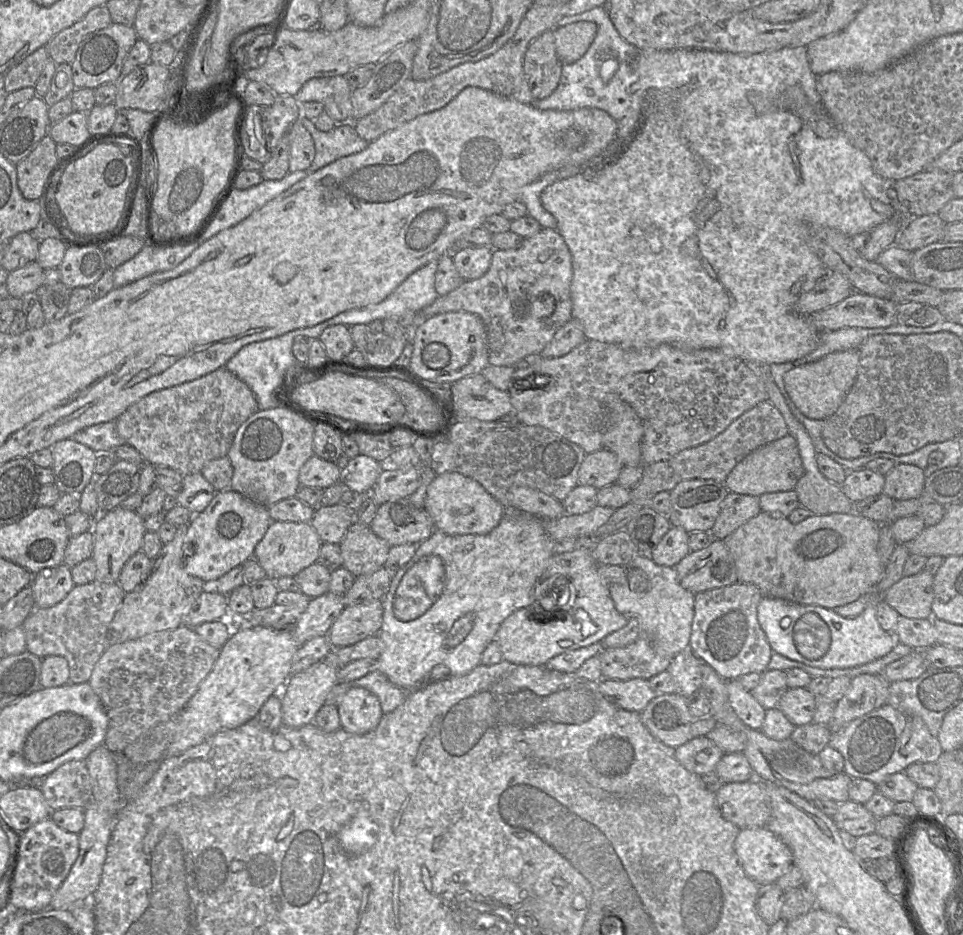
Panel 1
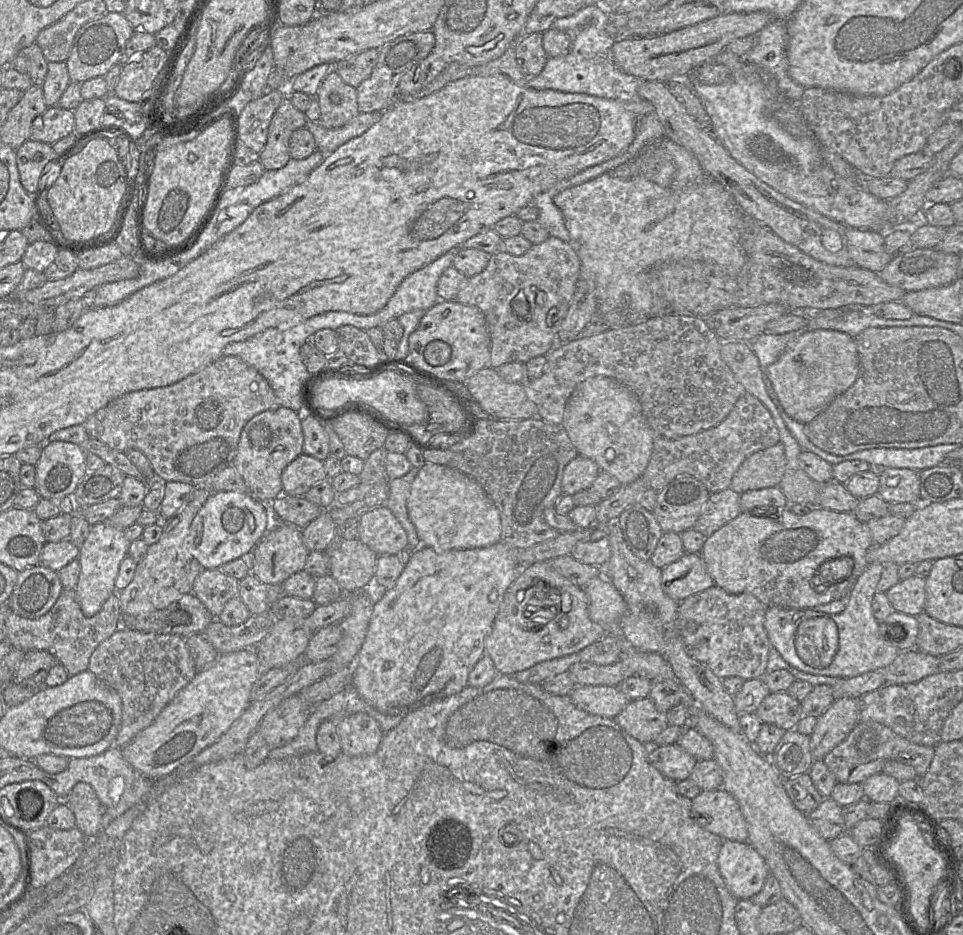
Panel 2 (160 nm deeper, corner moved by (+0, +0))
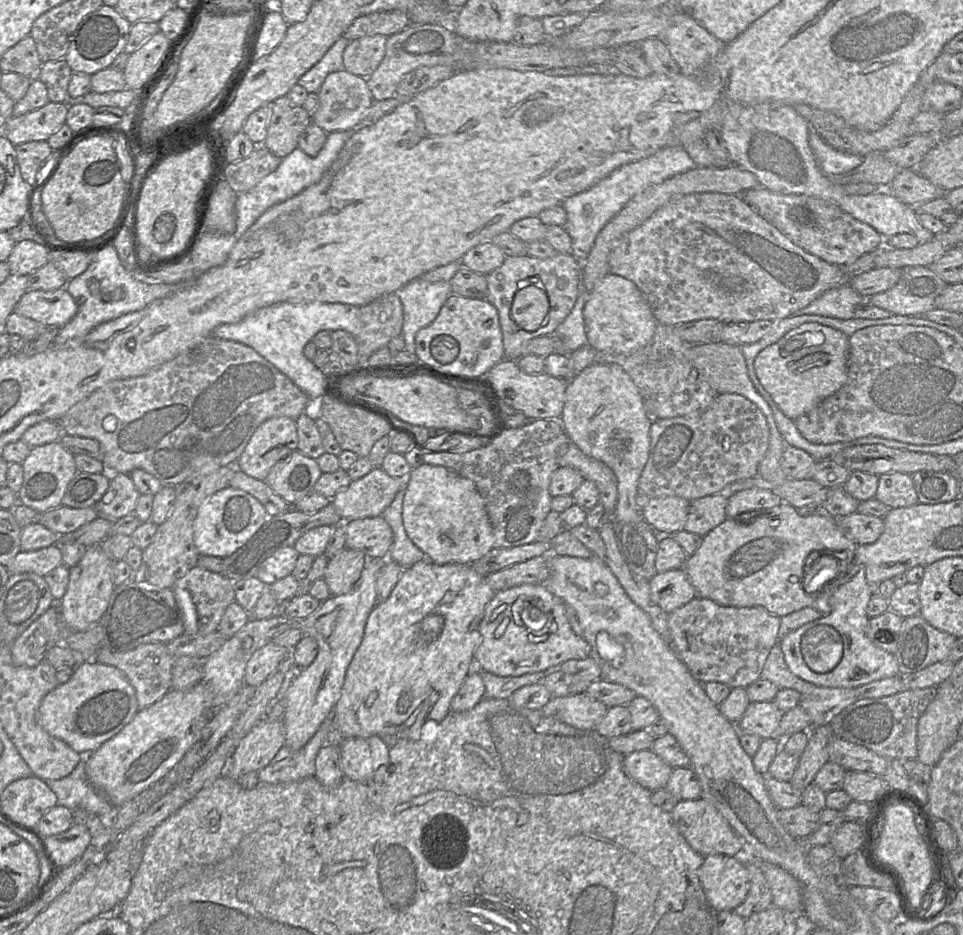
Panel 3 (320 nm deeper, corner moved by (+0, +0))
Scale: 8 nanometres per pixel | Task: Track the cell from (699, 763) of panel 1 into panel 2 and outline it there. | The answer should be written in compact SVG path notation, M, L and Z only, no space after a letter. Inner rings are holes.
M676 743L650 748L648 760L663 776L675 782L689 778L698 762Z

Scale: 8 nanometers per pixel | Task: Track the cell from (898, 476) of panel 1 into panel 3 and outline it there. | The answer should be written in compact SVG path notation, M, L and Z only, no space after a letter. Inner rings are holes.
M893 472L879 475L875 499L891 509L916 505L918 496L912 474Z

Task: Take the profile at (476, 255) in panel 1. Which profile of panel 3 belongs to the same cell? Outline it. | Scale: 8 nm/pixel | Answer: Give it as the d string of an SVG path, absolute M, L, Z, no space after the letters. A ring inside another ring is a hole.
M486 242L471 248L459 261L461 268L467 268L479 274L488 275L500 267L507 255L492 242Z

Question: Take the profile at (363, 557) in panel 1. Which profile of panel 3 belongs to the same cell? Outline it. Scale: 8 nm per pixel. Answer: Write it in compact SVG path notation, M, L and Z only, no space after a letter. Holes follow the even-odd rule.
M347 547L329 558L323 578L331 596L350 591L359 580L368 560L362 551Z

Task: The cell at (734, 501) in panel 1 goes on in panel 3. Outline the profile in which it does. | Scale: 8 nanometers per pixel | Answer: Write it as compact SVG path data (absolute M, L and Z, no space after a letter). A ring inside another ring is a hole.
M718 493L691 501L683 529L704 537L727 519L726 506L729 497Z

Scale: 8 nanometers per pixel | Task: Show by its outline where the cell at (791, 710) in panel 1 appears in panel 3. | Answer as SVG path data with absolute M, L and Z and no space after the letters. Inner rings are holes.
M773 701L750 702L736 726L739 732L769 738L777 730L783 714Z

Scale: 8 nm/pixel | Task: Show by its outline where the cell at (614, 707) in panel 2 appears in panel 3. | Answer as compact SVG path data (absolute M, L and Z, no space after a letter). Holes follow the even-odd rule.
M585 692L552 697L541 708L545 716L553 717L580 730L596 730L608 707Z

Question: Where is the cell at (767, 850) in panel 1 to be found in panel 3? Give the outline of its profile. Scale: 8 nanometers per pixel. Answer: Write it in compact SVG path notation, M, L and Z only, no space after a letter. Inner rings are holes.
M721 854L707 855L707 856L705 856L703 864L698 869L698 878L699 878L700 883L702 885L706 899L707 899L708 903L710 904L710 906L717 912L725 911L725 910L733 911L733 909L738 907L745 900L745 898L747 896L747 893L748 893L749 887L750 887L750 873L745 865L745 863L741 859L746 859L746 858L744 858L743 856L742 856L742 858L737 858L734 856L726 856L726 855L721 855Z

